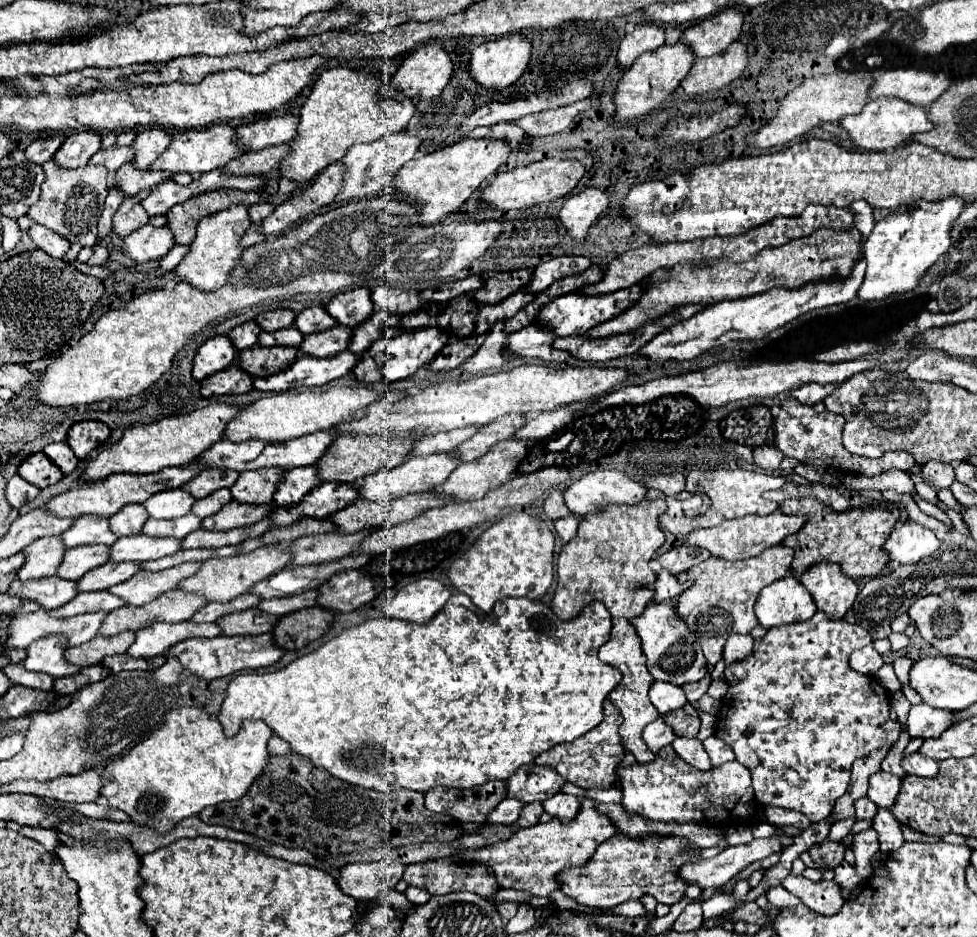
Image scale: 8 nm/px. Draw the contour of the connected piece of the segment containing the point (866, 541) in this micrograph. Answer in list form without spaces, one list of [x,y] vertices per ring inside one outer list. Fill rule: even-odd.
[[[802,497],[802,499],[786,499],[780,509],[784,513],[798,513],[806,515],[808,523],[794,535],[786,537],[782,545],[794,549],[794,561],[792,571],[794,575],[804,573],[808,567],[812,567],[818,561],[834,561],[840,563],[842,571],[852,577],[878,577],[886,563],[890,561],[888,553],[884,551],[884,541],[888,539],[892,527],[900,519],[900,509],[896,505],[888,507],[870,507],[870,509],[850,509],[844,513],[836,513],[826,503],[820,503],[818,499]]]

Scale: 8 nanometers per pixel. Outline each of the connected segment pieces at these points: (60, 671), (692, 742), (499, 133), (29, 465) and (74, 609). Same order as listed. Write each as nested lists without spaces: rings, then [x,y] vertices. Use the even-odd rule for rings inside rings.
[[[50,635],[46,639],[34,641],[26,649],[28,657],[22,661],[22,665],[28,671],[48,673],[54,679],[76,675],[80,671],[80,667],[66,663],[64,651],[66,651],[66,637],[62,637],[62,635]]]
[[[674,739],[672,747],[674,747],[674,751],[678,753],[678,757],[680,757],[682,761],[686,761],[688,765],[692,765],[694,769],[700,769],[700,771],[712,769],[710,757],[708,757],[708,753],[704,751],[700,739]]]
[[[496,123],[496,125],[492,125],[488,137],[502,139],[502,141],[508,141],[508,143],[520,143],[526,137],[526,133],[514,123]]]
[[[42,453],[28,455],[18,467],[18,475],[40,489],[62,479],[62,471],[58,471],[58,467],[54,467],[54,463],[50,463],[50,459],[46,459],[46,455]]]
[[[94,591],[94,593],[78,593],[72,601],[68,601],[66,605],[50,611],[52,617],[58,619],[66,619],[66,617],[74,617],[80,613],[96,613],[96,611],[106,611],[110,613],[112,609],[118,609],[126,603],[122,603],[122,599],[116,599],[114,595],[110,595],[108,591]]]

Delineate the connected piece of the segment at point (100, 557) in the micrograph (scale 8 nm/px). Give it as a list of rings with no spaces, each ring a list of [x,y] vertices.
[[[82,545],[68,549],[64,553],[64,559],[56,571],[56,577],[78,581],[84,573],[88,573],[94,567],[100,567],[108,561],[108,549],[106,545]]]

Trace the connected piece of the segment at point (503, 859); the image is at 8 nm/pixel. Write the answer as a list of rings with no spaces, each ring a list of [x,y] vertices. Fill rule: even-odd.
[[[584,799],[578,815],[570,823],[560,823],[552,819],[550,823],[538,823],[528,829],[516,829],[508,841],[490,845],[476,851],[460,851],[458,855],[468,861],[476,861],[484,867],[494,869],[496,879],[502,889],[518,889],[532,895],[548,897],[548,893],[560,889],[556,875],[570,867],[582,867],[594,855],[596,847],[618,833],[616,825],[598,811],[594,799]]]

